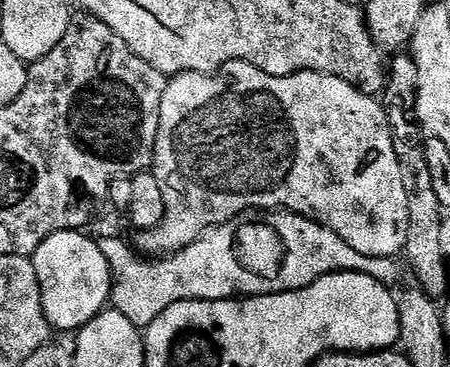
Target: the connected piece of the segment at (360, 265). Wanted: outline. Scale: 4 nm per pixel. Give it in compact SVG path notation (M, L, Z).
M259 210L254 214L236 216L228 224L210 228L203 239L185 246L179 252L172 252L169 258L151 259L136 251L128 241L127 244L115 236L109 237L108 240L99 240L99 248L104 252L111 267L114 311L125 314L125 318L129 318L129 322L133 322L141 330L147 329L161 313L169 310L173 302L182 300L229 300L235 297L272 296L278 292L301 290L321 277L328 276L330 272L369 274L377 278L377 282L388 286L395 286L399 280L399 268L392 257L373 258L357 254L357 250L353 250L353 246L349 246L345 238L333 234L333 230L329 230L324 224L298 216L295 212L282 210L272 211L270 215Z

